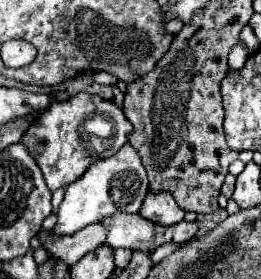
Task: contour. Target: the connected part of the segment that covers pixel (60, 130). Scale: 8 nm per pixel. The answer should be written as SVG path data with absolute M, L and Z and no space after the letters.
M77 93L67 101L53 103L39 117L39 123L25 131L21 143L29 149L41 167L49 191L55 191L79 179L97 159L105 159L117 153L119 147L125 145L131 129L133 125L123 115L121 107L117 107L113 101L107 101L101 95Z

